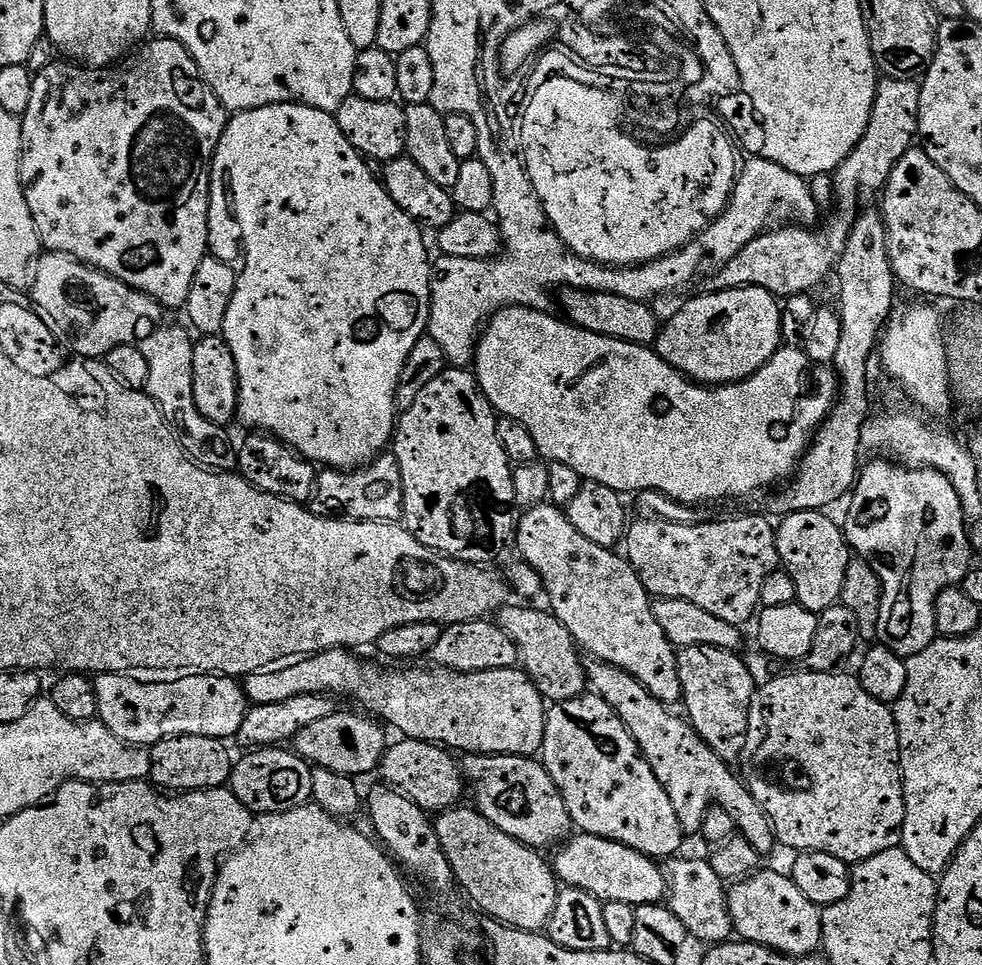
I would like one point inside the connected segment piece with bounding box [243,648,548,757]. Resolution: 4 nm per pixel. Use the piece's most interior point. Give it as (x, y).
(497, 712)

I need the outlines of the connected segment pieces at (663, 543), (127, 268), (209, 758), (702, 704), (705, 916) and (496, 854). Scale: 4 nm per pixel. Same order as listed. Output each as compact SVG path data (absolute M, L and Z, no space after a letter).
M736 516L733 520L712 520L699 524L675 524L655 518L640 518L626 533L626 559L638 574L648 595L665 600L678 598L702 606L714 618L743 626L757 615L761 607L762 582L777 571L780 555L776 545L776 528L764 516Z
M149 39L139 51L115 66L93 68L81 66L76 62L53 62L33 75L30 106L22 117L20 177L24 183L26 206L30 206L30 214L34 214L34 226L38 226L41 245L47 251L70 254L83 264L99 268L108 276L118 278L123 284L145 292L151 300L157 300L165 310L180 310L183 309L186 298L190 298L190 286L194 282L194 273L197 272L198 265L210 252L208 191L212 189L212 159L230 116L220 104L214 90L210 90L210 86L201 78L198 66L188 51L177 40L155 39Z
M169 736L150 748L150 780L157 789L171 790L176 794L185 792L202 792L206 788L225 787L232 779L234 756L228 753L229 745L222 740L205 736Z
M690 646L679 649L676 658L684 687L682 708L685 708L686 719L714 750L714 754L725 762L739 761L743 757L746 733L750 728L748 711L753 711L758 691L743 659L736 655L735 651L726 648Z
M672 858L666 864L667 907L686 926L693 941L705 940L705 945L715 946L733 935L732 919L728 913L728 888L718 874L714 874L711 863L704 860L680 860Z
M464 807L447 809L434 820L455 883L468 891L467 899L472 899L485 917L522 931L539 933L547 929L560 893L553 865L547 864L537 849L495 828L475 807Z

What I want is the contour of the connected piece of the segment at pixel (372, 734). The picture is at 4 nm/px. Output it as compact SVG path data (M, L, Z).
M333 710L326 718L306 726L306 730L298 733L294 741L296 755L317 768L334 770L334 774L361 778L371 772L375 773L380 767L380 761L384 759L390 739L384 733L386 728L383 723L377 722L371 715L364 715Z

